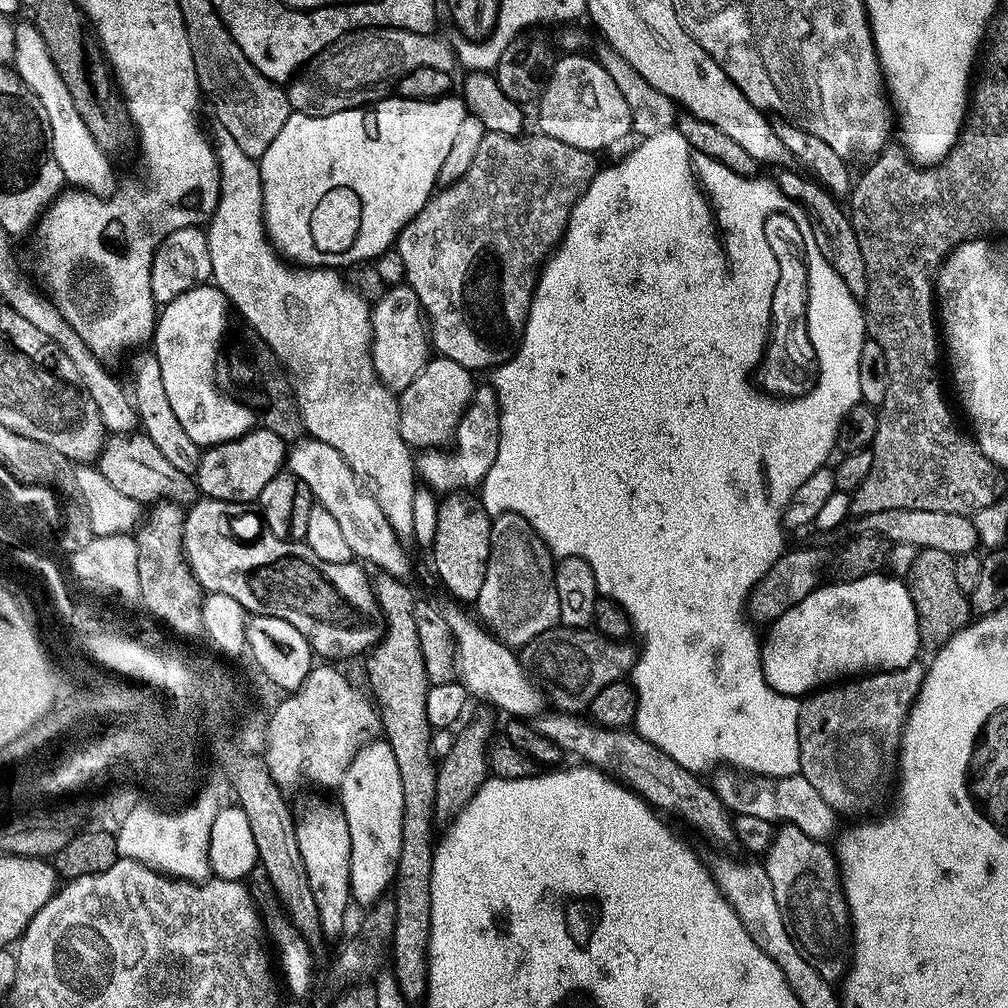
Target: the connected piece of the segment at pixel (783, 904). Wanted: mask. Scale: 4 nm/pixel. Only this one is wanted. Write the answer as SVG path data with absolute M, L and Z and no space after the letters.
M785 823L775 829L772 845L763 853L762 863L769 875L774 890L774 899L782 914L782 922L795 943L798 954L829 982L839 981L847 971L850 958L847 948L850 944L850 921L848 919L848 903L844 897L844 889L840 878L840 867L836 862L833 849L827 843L812 840L799 828Z

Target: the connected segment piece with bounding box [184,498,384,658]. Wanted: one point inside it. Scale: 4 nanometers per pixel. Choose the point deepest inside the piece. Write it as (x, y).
(333, 606)

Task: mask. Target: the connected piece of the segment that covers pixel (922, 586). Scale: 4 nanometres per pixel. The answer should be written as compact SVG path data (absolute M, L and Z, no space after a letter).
M919 549L906 577L908 593L914 602L914 614L918 618L920 647L925 653L934 654L958 630L970 622L970 600L960 589L960 580L956 577L957 561L946 550Z

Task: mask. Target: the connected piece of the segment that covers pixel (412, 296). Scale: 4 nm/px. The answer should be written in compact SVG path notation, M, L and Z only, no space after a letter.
M392 286L387 291L372 310L372 365L383 384L392 393L401 394L428 364L430 325L414 289Z

